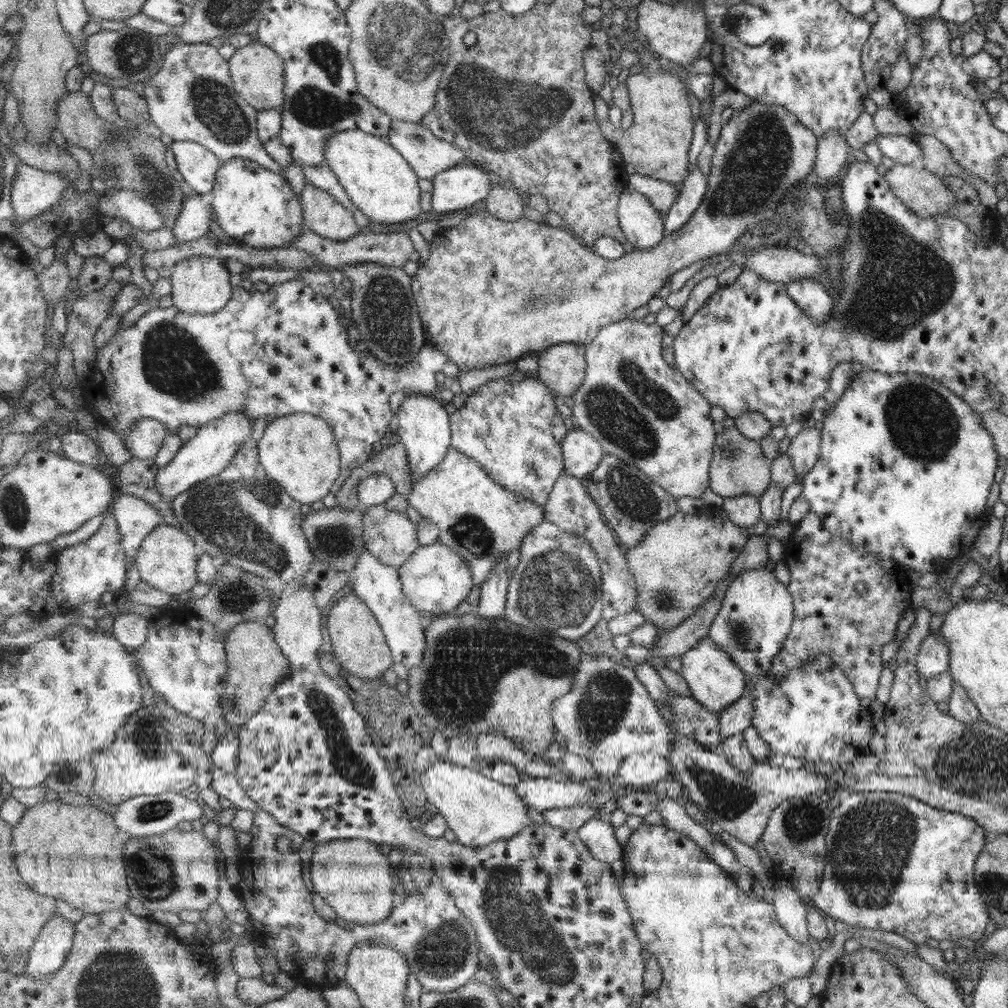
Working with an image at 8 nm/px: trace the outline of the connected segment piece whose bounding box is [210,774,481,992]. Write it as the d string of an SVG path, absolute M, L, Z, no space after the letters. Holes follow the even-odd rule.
M216 774L210 786L238 809L254 812L251 849L243 855L244 879L236 891L245 901L256 938L263 946L275 950L281 970L299 984L311 988L341 984L346 977L350 952L360 944L386 945L405 954L425 992L455 992L473 980L480 969L478 933L436 874L426 887L409 890L389 919L381 923L351 923L345 928L339 927L316 911L311 884L307 884L307 876L303 876L299 851L301 844L307 844L307 837L279 824L276 816L249 797L237 775ZM279 836L286 836L291 842L287 854L277 850Z

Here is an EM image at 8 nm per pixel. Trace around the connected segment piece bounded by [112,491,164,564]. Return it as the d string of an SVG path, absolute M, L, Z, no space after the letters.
M121 491L118 492L112 508L122 534L128 564L136 564L138 550L145 537L164 524L160 510L142 498Z

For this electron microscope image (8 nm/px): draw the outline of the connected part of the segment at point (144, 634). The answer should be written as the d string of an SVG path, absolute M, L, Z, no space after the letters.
M123 613L114 619L113 633L133 653L149 637L152 619L135 613Z

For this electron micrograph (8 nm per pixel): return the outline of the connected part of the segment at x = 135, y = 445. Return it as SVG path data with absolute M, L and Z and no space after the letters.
M141 419L128 432L125 444L134 458L155 460L158 452L162 450L162 444L168 434L168 428L159 420Z

